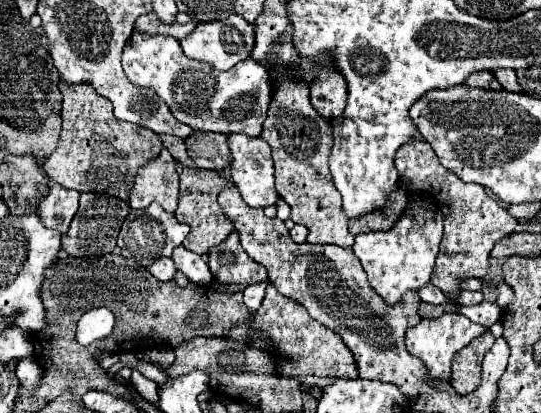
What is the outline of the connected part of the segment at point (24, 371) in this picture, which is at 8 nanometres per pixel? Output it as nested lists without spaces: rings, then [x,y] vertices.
[[[32,357],[20,359],[16,365],[16,375],[22,385],[26,385],[28,389],[34,389],[34,385],[38,385],[38,381],[42,377],[42,367],[38,367]]]

